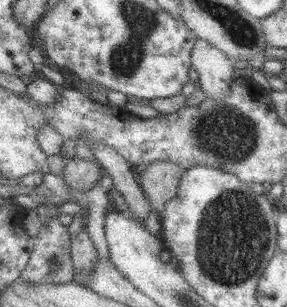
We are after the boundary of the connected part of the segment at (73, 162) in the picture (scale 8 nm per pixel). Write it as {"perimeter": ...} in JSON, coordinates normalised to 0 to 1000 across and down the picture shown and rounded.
{"perimeter":[[[258,508],[233,524],[216,577],[226,599],[237,603],[258,629],[279,622],[303,625],[317,612],[328,612],[331,599],[341,599],[341,580],[348,580],[359,564],[362,550],[355,541],[348,550],[341,531]]]}

